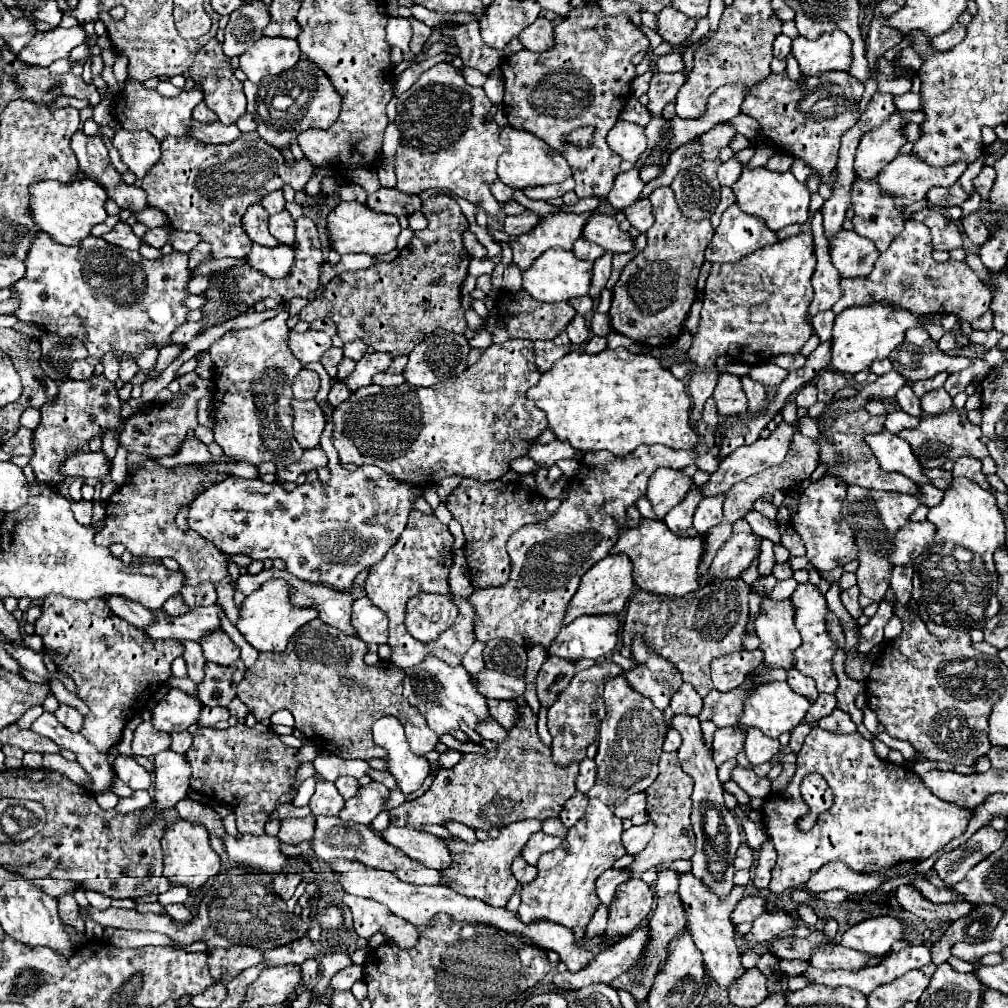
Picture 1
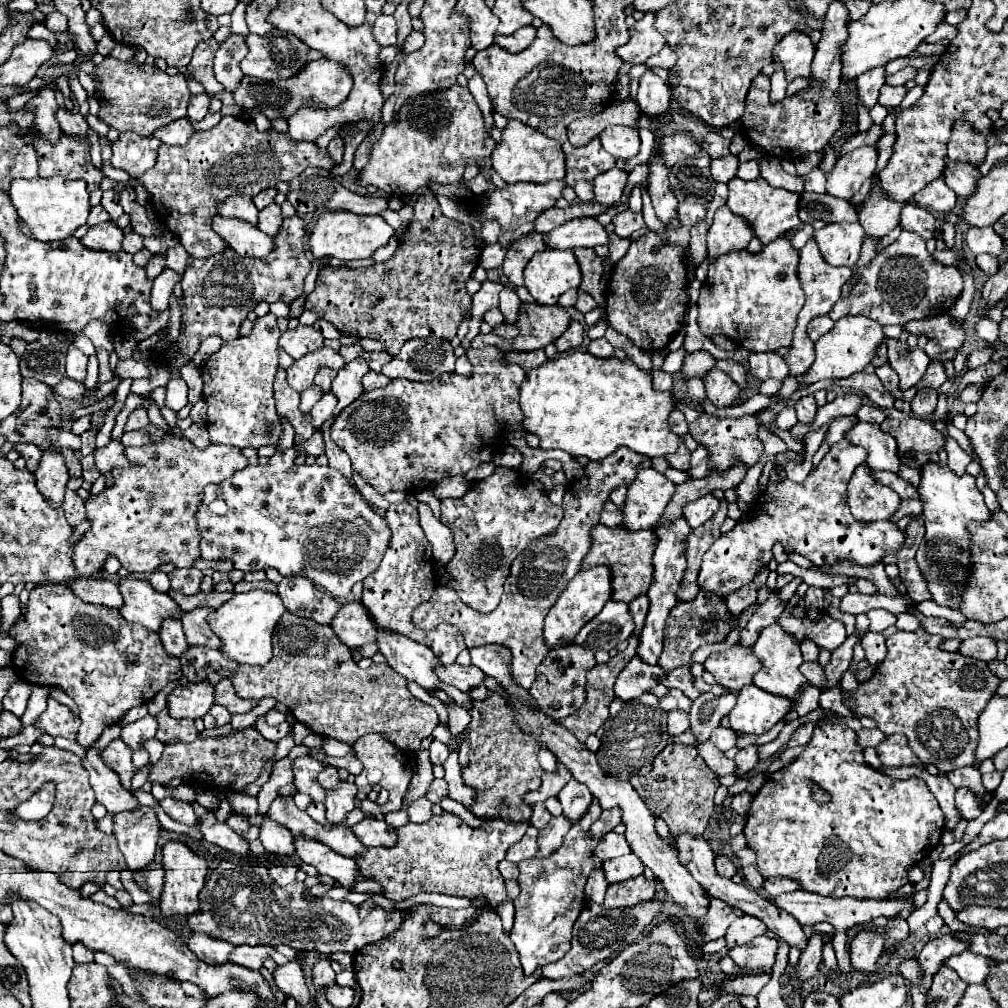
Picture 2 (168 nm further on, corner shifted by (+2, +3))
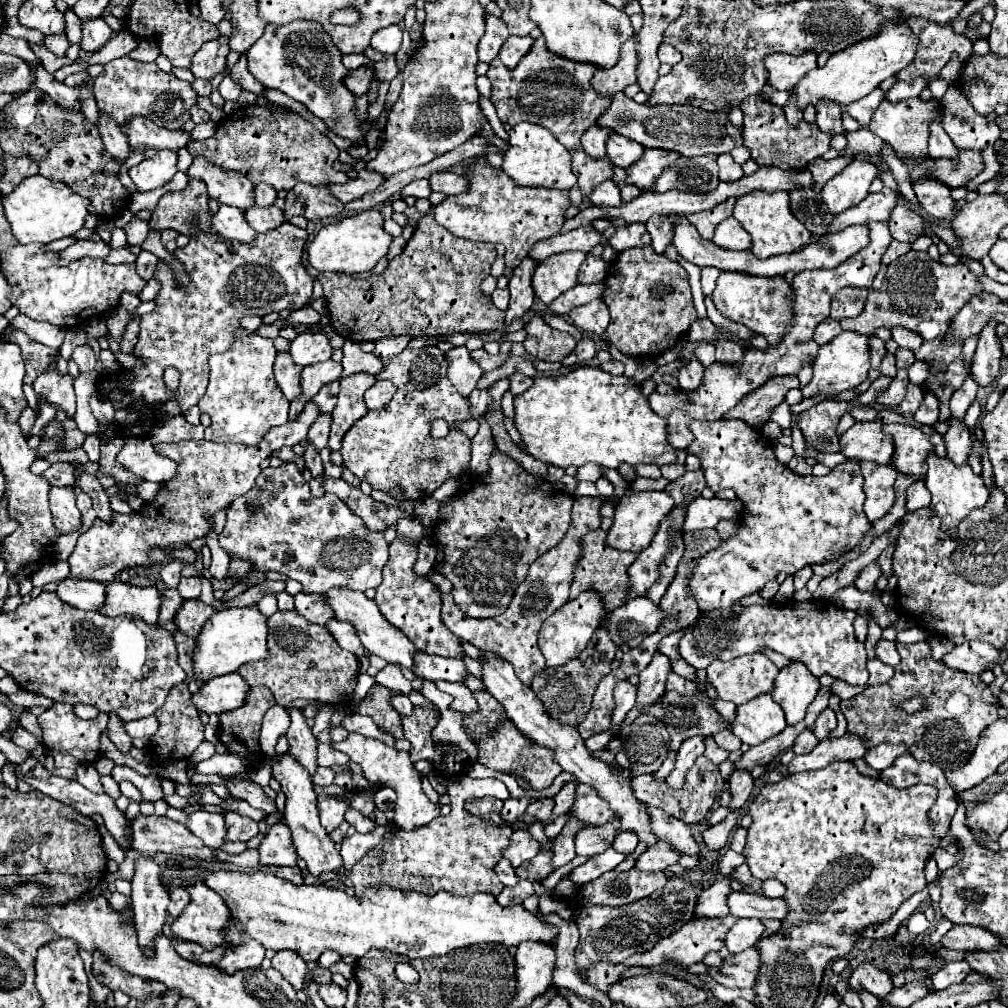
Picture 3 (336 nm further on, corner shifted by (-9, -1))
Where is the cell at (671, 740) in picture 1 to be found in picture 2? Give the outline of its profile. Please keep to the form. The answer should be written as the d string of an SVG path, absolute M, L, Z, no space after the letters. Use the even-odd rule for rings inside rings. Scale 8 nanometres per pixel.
M672 711L668 715L668 733L670 737L678 737L682 735L686 729L688 729L690 721L688 721L688 713L682 713L682 711Z

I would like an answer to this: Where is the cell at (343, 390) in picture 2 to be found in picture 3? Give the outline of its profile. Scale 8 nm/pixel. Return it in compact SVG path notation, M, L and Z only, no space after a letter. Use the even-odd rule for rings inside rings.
M357 373L341 379L341 391L337 395L337 405L331 413L331 435L329 435L329 449L339 451L341 449L341 439L347 433L349 427L353 427L355 421L359 421L365 413L367 407L363 403L363 393L375 383L373 375L367 373Z

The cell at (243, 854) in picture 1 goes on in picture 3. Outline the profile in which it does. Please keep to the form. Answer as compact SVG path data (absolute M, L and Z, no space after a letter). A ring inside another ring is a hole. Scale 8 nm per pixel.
M193 811L189 815L189 821L185 823L193 835L197 835L207 847L221 847L225 843L225 819L223 815L209 813L209 811Z

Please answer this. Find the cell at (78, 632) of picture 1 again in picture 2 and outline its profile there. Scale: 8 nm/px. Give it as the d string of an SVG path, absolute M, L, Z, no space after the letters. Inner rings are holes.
M58 583L40 585L30 591L28 609L12 625L10 635L18 641L18 649L12 655L12 665L20 675L20 679L48 687L56 685L64 689L78 705L82 725L76 741L82 747L94 745L94 741L102 735L102 731L110 725L116 725L128 709L148 703L158 691L162 691L168 683L178 681L182 675L178 657L172 657L162 649L158 633L152 633L142 625L130 625L120 615L118 609L82 603L82 599L74 595L70 587Z

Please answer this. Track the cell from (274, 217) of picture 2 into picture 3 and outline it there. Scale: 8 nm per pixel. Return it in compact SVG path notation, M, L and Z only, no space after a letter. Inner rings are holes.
M253 205L251 209L245 209L245 219L249 221L249 225L257 231L257 233L267 233L271 229L275 229L277 225L283 223L283 211L277 209L275 205L271 207L259 207Z

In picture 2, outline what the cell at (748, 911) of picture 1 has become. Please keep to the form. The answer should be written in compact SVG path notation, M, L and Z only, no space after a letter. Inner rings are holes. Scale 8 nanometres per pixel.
M712 899L710 903L710 911L704 919L698 921L698 931L702 935L704 941L712 941L712 939L720 939L726 935L726 929L730 927L730 923L736 919L736 917L742 917L744 913L726 905L724 901L718 901L718 899Z

